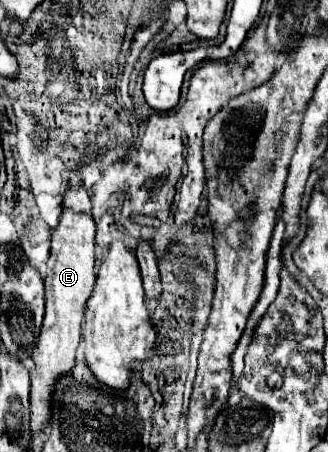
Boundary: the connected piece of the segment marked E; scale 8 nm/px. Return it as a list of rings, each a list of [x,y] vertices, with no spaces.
[[[85,188],[67,190],[63,196],[63,214],[61,222],[51,238],[51,256],[47,262],[47,278],[45,278],[45,318],[39,334],[39,342],[33,350],[33,374],[31,374],[31,434],[41,434],[51,420],[51,394],[55,392],[55,382],[71,372],[75,366],[75,352],[81,342],[81,322],[85,316],[85,302],[89,300],[95,284],[95,222],[91,218],[91,198]]]

